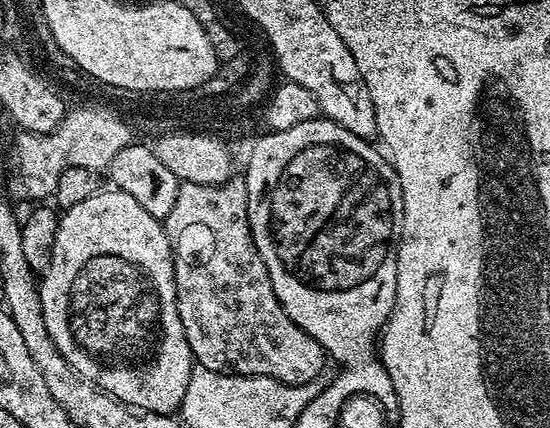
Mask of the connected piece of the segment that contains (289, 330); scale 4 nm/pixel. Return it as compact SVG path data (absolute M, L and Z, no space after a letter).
M232 177L218 185L180 182L177 201L169 209L165 226L175 266L177 313L181 313L185 341L189 341L191 358L198 366L229 375L264 375L289 385L322 376L323 347L287 316L281 301L277 301L277 293L273 293L269 269L265 269L265 261L257 253L247 216L246 178Z

